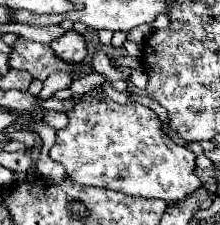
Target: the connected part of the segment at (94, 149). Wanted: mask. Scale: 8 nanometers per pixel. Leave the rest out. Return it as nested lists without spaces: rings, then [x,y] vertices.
[[[86,95],[84,99],[76,101],[76,105],[70,111],[66,111],[66,115],[68,125],[56,131],[56,145],[50,149],[50,157],[62,163],[66,167],[66,175],[78,185],[106,187],[126,195],[156,197],[164,201],[184,201],[190,193],[194,193],[200,187],[200,181],[194,175],[196,155],[190,149],[176,145],[160,131],[160,121],[152,109],[136,103],[122,105],[108,97],[96,99]]]

